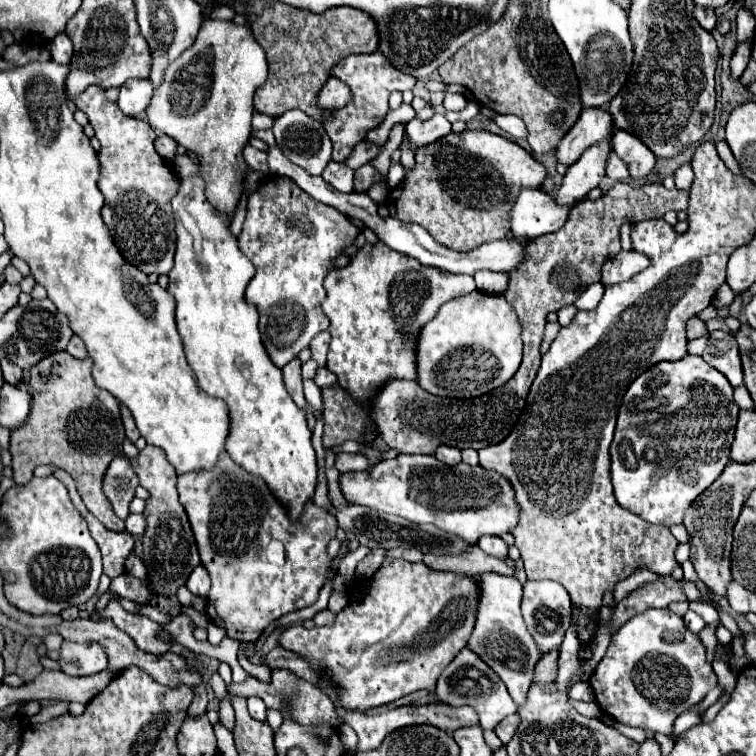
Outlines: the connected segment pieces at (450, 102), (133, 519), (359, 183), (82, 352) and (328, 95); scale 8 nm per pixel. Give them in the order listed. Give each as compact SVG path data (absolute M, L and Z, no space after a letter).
M445 95L443 107L447 111L463 111L467 107L467 99L465 97L449 97L449 95Z
M130 514L125 520L125 530L132 535L143 534L146 527L144 515Z
M365 163L355 171L355 191L357 193L367 191L371 185L381 183L381 181L385 181L385 175L381 175L371 163Z
M77 335L71 337L71 341L69 341L69 345L67 345L67 353L73 355L75 359L85 359L85 357L87 357L87 349L85 349L83 341L81 341Z
M329 77L327 83L323 85L323 89L317 95L317 107L321 109L333 109L333 107L345 107L345 103L349 101L351 93L349 87L345 83L341 83L335 77Z

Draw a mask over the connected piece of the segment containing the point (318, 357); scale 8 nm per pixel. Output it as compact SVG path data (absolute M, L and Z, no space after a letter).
M323 331L323 333L317 333L311 341L311 351L313 351L313 359L317 361L319 367L325 365L325 355L327 355L327 347L329 347L329 331Z

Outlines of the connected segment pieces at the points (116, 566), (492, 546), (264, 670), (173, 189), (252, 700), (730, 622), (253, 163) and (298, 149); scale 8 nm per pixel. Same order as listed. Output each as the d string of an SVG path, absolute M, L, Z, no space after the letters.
M55 469L53 477L57 477L69 491L69 497L75 505L75 509L81 513L81 517L87 521L91 537L95 539L95 543L99 545L99 551L103 555L103 569L105 575L109 579L119 577L125 573L125 561L129 557L129 553L133 551L133 537L129 533L117 533L117 531L109 531L103 523L99 523L83 505L77 489L75 489L75 481L69 477L69 473Z
M483 535L477 545L489 553L489 555L497 555L497 557L507 557L507 545L501 537L495 537L495 535Z
M241 642L238 650L238 661L242 668L249 674L254 674L256 678L264 683L271 683L272 671L267 666L254 665L245 656L244 651L255 648L255 643Z
M91 85L77 97L69 95L69 99L77 105L77 109L81 109L87 115L89 125L95 129L95 137L101 143L101 149L97 153L99 171L101 171L97 185L99 185L99 191L105 195L103 221L109 227L117 249L131 265L135 265L137 269L141 269L147 275L149 273L159 273L159 275L169 273L173 267L173 255L175 255L175 219L173 219L173 211L171 211L171 199L179 191L181 181L179 181L177 173L167 165L167 161L155 151L153 143L155 143L157 135L155 135L153 127L145 121L123 115L121 109L117 107L117 103L113 103L105 97L105 89L101 89L97 85Z
M249 697L247 703L249 703L249 713L251 713L253 719L267 721L267 707L265 707L265 703L259 697Z
M717 608L720 623L729 631L731 631L733 638L738 637L740 633L740 629L736 623L736 621L730 616L727 612L723 611L722 609Z
M247 145L245 151L243 151L243 157L245 157L245 161L247 161L247 165L249 165L251 171L259 171L259 173L265 173L265 175L269 173L267 153L265 151L259 151L259 149Z
M299 109L277 117L273 133L285 157L311 175L319 175L331 161L331 139L321 121L315 121Z

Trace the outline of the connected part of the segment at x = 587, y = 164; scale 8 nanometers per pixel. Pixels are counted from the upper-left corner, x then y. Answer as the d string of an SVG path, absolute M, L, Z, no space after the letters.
M611 137L585 149L581 159L567 169L563 185L557 193L557 203L575 205L591 189L595 189L599 181L605 177L605 165L607 165L611 151L613 151Z

